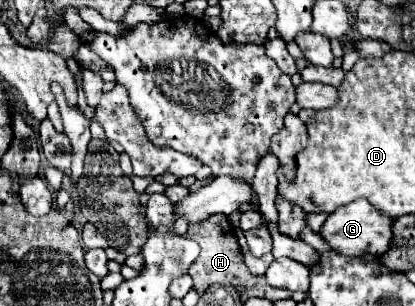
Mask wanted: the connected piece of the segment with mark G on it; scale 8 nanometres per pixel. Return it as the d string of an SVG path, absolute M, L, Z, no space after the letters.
M354 200L350 204L344 204L342 208L336 208L326 222L322 224L320 232L322 240L340 254L346 256L358 256L362 252L380 256L382 252L386 252L390 248L390 240L392 240L392 220L384 214L380 214L368 200Z

